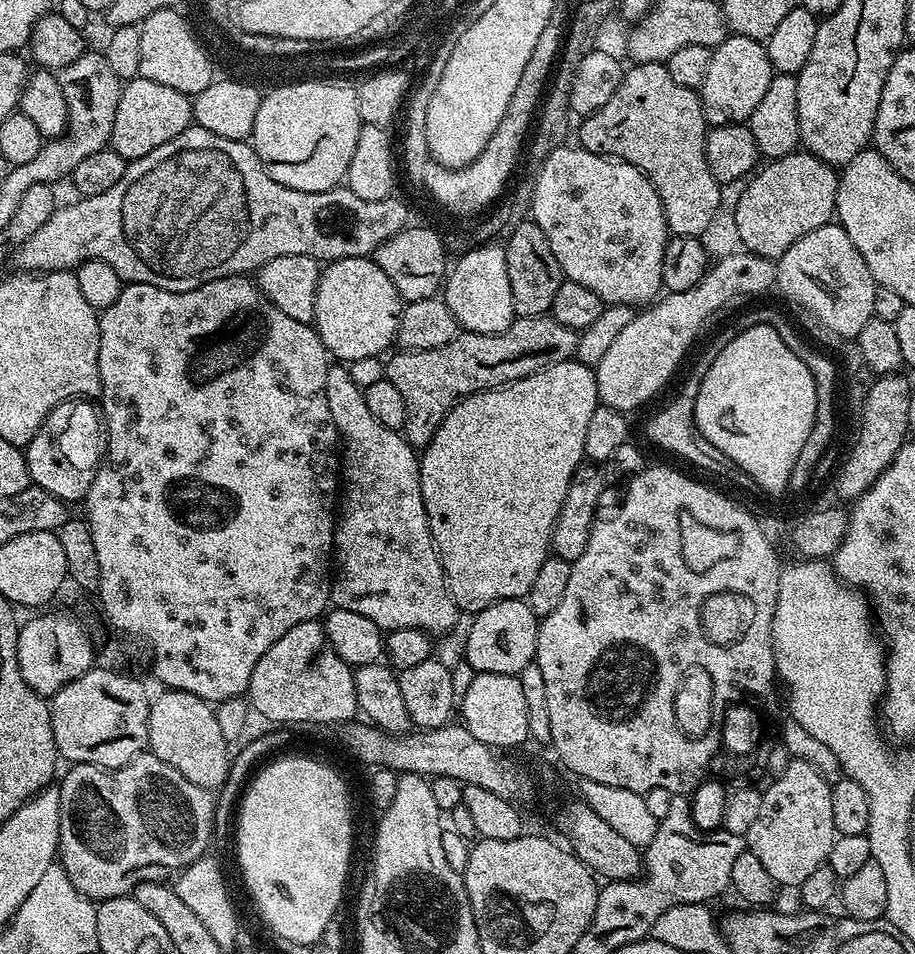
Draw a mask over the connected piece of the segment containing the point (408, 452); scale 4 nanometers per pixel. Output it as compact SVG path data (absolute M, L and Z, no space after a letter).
M332 366L329 367L328 373L326 374L326 402L332 408L332 421L334 422L334 426L336 427L338 433L339 443L342 445L342 476L348 479L348 489L343 489L342 499L338 504L338 527L336 530L336 535L334 537L334 552L338 557L338 564L340 560L340 569L335 569L334 579L332 582L332 594L330 597L331 603L338 608L349 608L350 610L354 610L354 614L366 614L366 618L370 618L370 622L374 622L375 624L379 624L381 629L391 630L394 628L417 628L418 630L422 630L423 632L430 632L433 634L439 634L439 632L448 632L452 628L452 612L454 613L454 605L452 602L452 595L446 590L446 585L444 582L444 571L442 570L442 566L440 565L439 559L436 554L435 547L432 542L432 537L428 530L428 519L426 518L426 510L424 509L423 504L420 502L420 465L419 463L414 462L414 456L412 460L412 455L414 455L413 449L411 447L406 446L405 441L403 439L398 438L397 433L395 431L390 430L386 426L382 426L378 422L378 418L374 418L370 414L370 410L366 410L364 408L364 394L363 391L360 391L356 387L356 383L354 382L354 378L350 378L348 376L347 367L344 366Z

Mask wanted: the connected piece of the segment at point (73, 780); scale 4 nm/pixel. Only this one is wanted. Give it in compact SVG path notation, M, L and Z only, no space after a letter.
M151 751L141 752L139 756L133 758L130 763L123 764L121 768L99 768L93 764L72 764L69 769L69 772L64 776L64 781L59 781L58 784L61 796L58 860L69 878L72 879L73 886L91 901L99 902L135 893L138 885L145 884L147 880L160 880L167 872L175 874L209 851L208 843L212 840L213 793L202 786L194 786L194 782L190 782L187 778L182 778L182 774L178 774L178 770L174 770L174 766L166 766L166 762L162 762L162 758L153 756Z

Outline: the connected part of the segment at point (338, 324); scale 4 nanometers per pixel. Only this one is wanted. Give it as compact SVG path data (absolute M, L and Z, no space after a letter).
M351 256L323 265L314 298L314 327L329 353L340 359L337 361L351 362L387 353L393 347L401 311L400 292L375 259Z

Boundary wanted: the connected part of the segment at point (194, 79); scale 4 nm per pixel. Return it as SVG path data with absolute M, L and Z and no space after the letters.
M175 7L163 8L158 10L158 14L150 14L150 18L139 25L142 34L139 79L159 82L162 86L170 86L170 90L178 90L194 98L213 82L212 60L200 45L199 38L192 33L191 26L184 21L183 14L176 11Z

